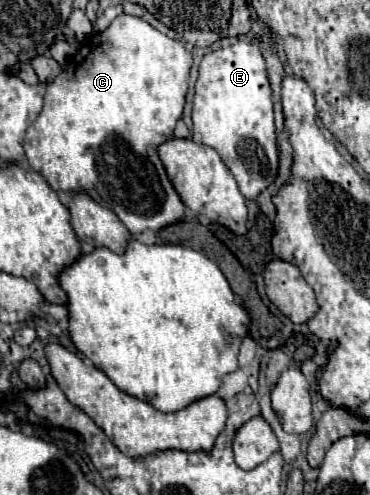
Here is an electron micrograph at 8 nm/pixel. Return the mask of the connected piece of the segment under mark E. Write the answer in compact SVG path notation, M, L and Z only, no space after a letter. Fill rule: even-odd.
M235 41L227 47L207 53L199 63L199 77L195 83L193 97L193 141L213 147L225 165L231 169L239 183L239 191L245 199L257 199L257 195L273 183L277 171L277 143L275 143L275 123L271 105L271 85L267 81L265 59L253 43Z

